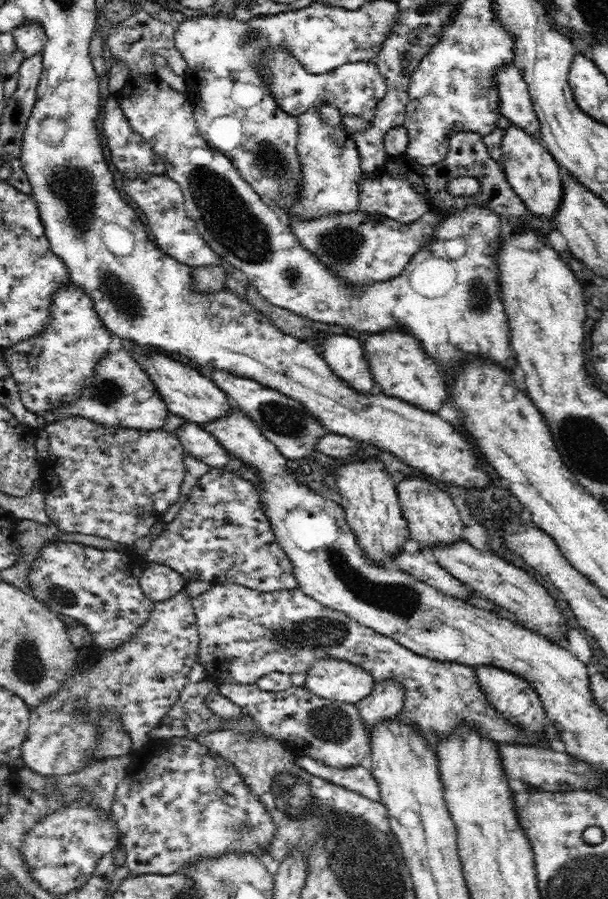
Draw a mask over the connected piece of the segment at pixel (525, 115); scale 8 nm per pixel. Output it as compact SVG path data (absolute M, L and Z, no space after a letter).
M514 63L497 72L495 84L499 94L499 109L504 123L514 124L526 133L540 137L539 120L534 113L527 82Z

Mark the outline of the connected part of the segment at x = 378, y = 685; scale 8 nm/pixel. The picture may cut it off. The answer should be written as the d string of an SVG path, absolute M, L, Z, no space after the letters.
M397 680L374 682L372 692L360 700L359 713L368 731L378 726L382 720L400 715L404 704L404 691Z

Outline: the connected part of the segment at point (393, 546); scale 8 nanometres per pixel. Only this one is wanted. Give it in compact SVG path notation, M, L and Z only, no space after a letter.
M374 458L345 464L337 476L345 519L354 531L364 557L380 565L393 564L393 558L404 548L410 534L408 522L402 514L396 483L397 479L386 471L384 463Z

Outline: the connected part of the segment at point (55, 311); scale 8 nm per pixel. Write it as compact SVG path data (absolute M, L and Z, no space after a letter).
M72 281L54 292L51 310L52 317L42 334L30 338L30 340L22 340L22 343L6 349L6 363L8 363L12 379L18 386L20 399L26 408L30 409L30 412L36 413L41 420L50 411L52 413L57 411L62 403L68 404L80 397L86 380L90 380L90 376L94 376L98 362L106 356L109 344L112 342L111 333L104 327L96 313L94 301L86 295L86 292L78 289Z

